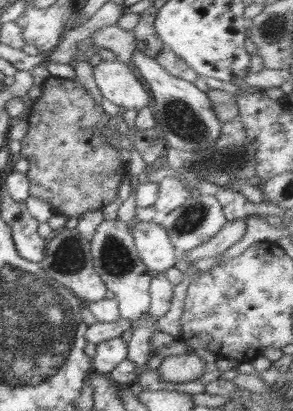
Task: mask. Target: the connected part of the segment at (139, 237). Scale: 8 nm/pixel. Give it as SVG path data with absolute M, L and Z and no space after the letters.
M159 220L136 221L131 228L131 233L142 262L155 275L174 266L179 251L170 242L167 230L159 224Z

